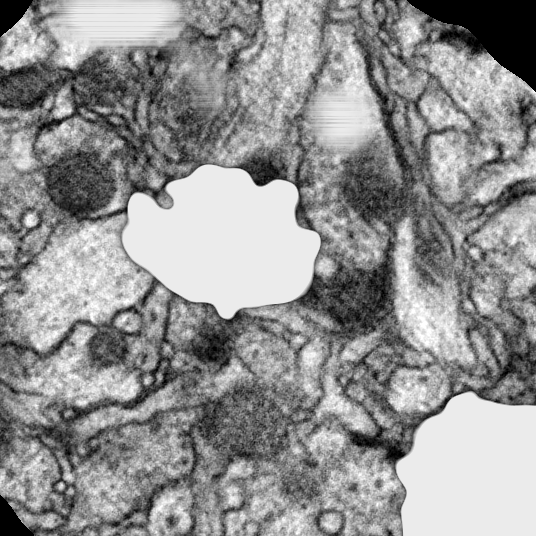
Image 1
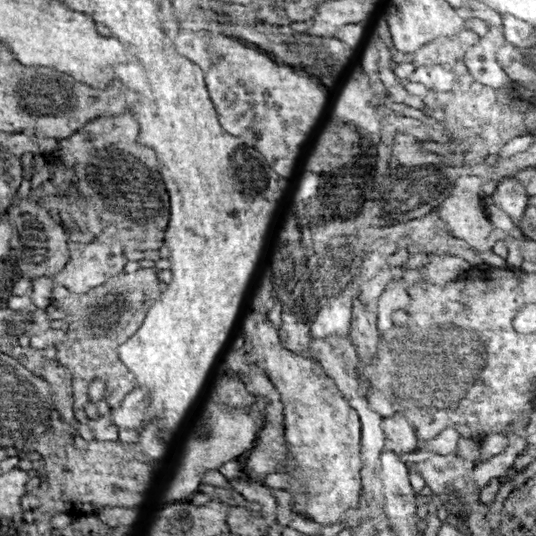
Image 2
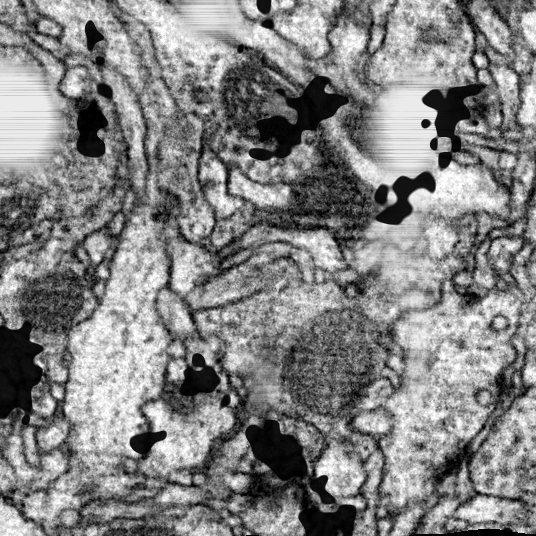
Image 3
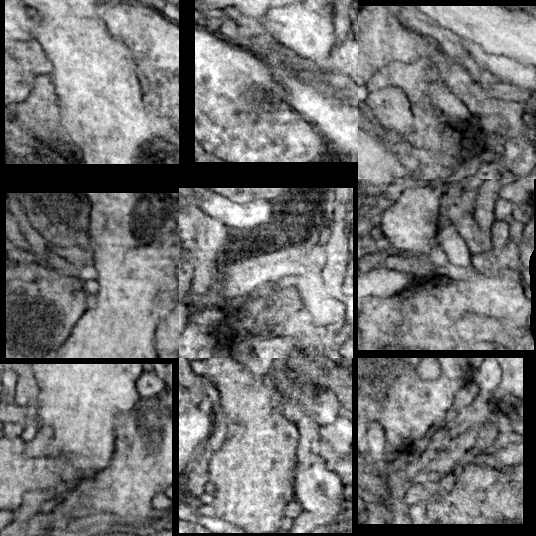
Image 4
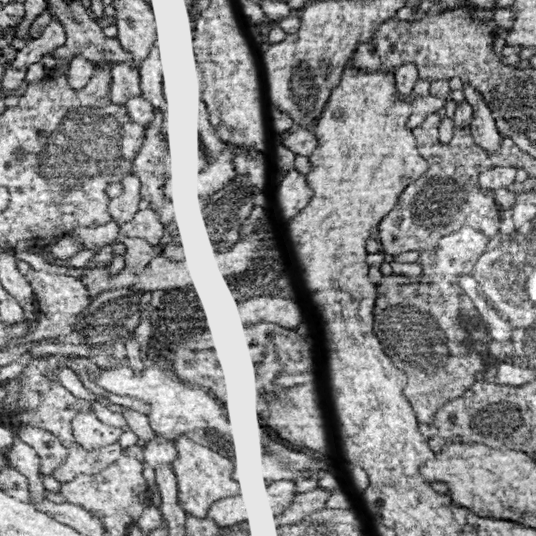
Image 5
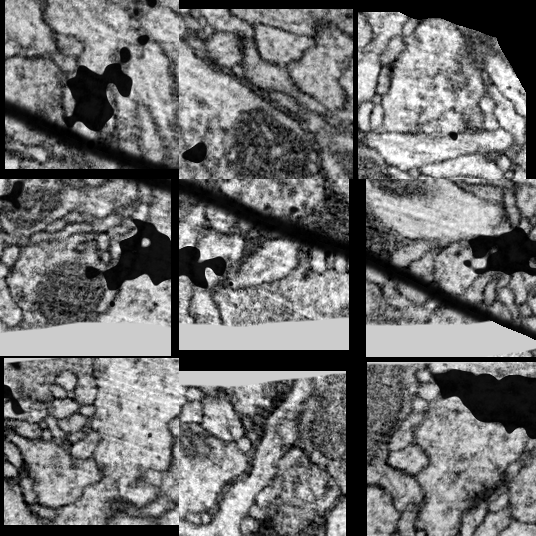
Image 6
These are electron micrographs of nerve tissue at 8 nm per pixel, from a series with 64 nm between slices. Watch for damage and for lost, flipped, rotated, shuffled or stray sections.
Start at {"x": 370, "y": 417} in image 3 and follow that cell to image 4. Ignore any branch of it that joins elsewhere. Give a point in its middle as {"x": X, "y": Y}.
{"x": 343, "y": 434}

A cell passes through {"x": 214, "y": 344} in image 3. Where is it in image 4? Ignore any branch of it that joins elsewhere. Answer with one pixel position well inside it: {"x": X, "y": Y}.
{"x": 183, "y": 398}

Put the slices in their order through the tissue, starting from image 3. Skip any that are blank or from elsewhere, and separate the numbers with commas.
3, 6, 1, 4, 5, 2

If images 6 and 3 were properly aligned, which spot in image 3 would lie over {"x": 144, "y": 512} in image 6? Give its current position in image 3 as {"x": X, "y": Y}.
{"x": 119, "y": 500}

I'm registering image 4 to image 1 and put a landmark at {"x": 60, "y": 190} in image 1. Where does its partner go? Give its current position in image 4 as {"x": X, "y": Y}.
{"x": 23, "y": 343}

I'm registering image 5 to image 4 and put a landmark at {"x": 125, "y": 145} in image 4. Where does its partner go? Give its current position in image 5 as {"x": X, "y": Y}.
{"x": 337, "y": 362}

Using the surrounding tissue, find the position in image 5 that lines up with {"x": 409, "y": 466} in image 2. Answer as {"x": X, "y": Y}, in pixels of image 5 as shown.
{"x": 118, "y": 46}

